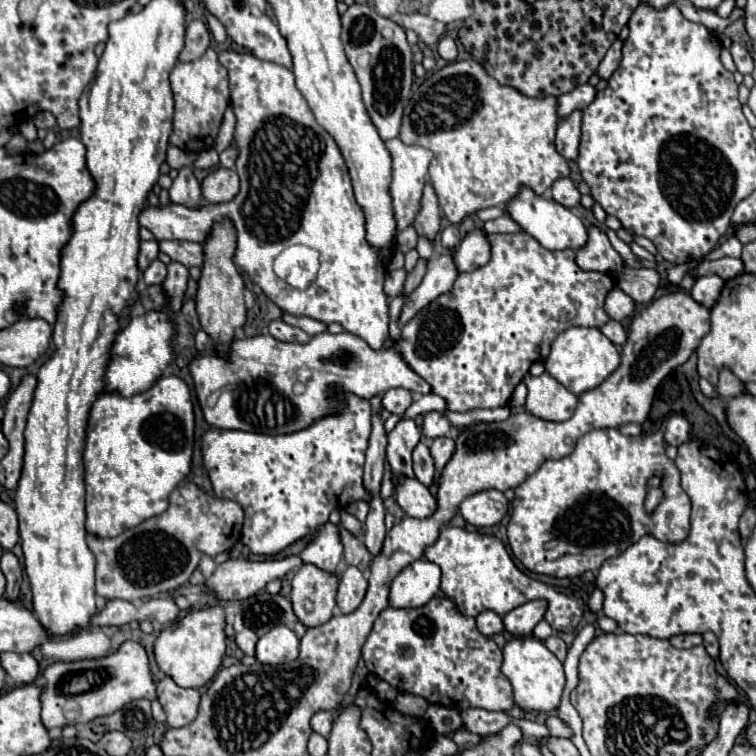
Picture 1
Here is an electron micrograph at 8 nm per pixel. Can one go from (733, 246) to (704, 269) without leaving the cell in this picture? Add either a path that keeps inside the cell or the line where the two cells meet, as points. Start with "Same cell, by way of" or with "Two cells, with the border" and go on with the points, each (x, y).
Two cells, with the border (705, 259), (708, 261), (717, 261), (717, 259), (723, 259), (723, 257), (735, 257), (736, 259), (740, 259)

